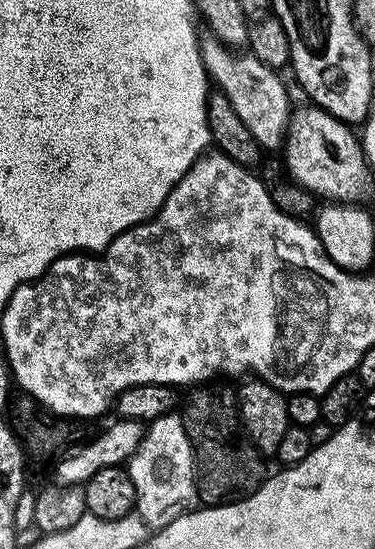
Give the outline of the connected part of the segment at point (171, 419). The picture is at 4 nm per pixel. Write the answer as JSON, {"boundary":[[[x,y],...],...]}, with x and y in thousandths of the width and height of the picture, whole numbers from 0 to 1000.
{"boundary":[[[469,749],[421,758],[384,781],[376,809],[344,829],[339,865],[344,883],[355,887],[363,938],[387,953],[389,964],[443,962],[528,916],[515,814]]]}

